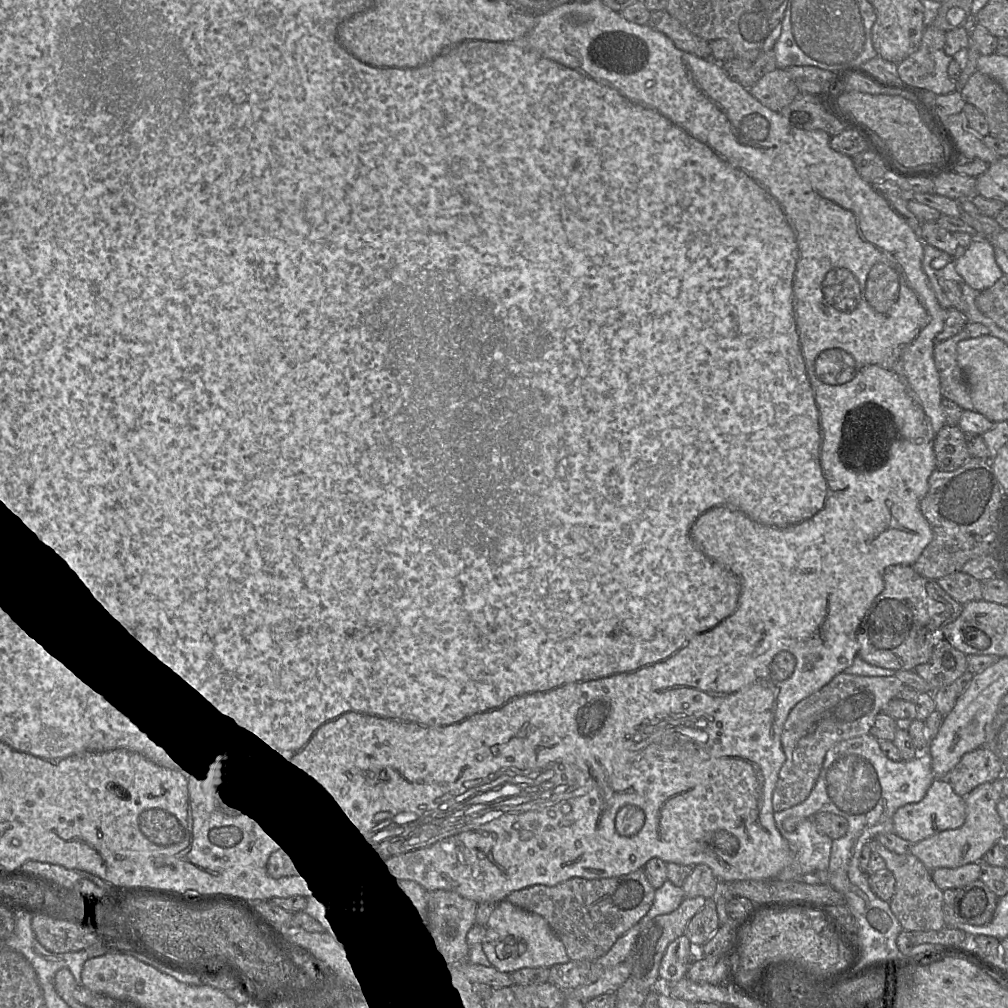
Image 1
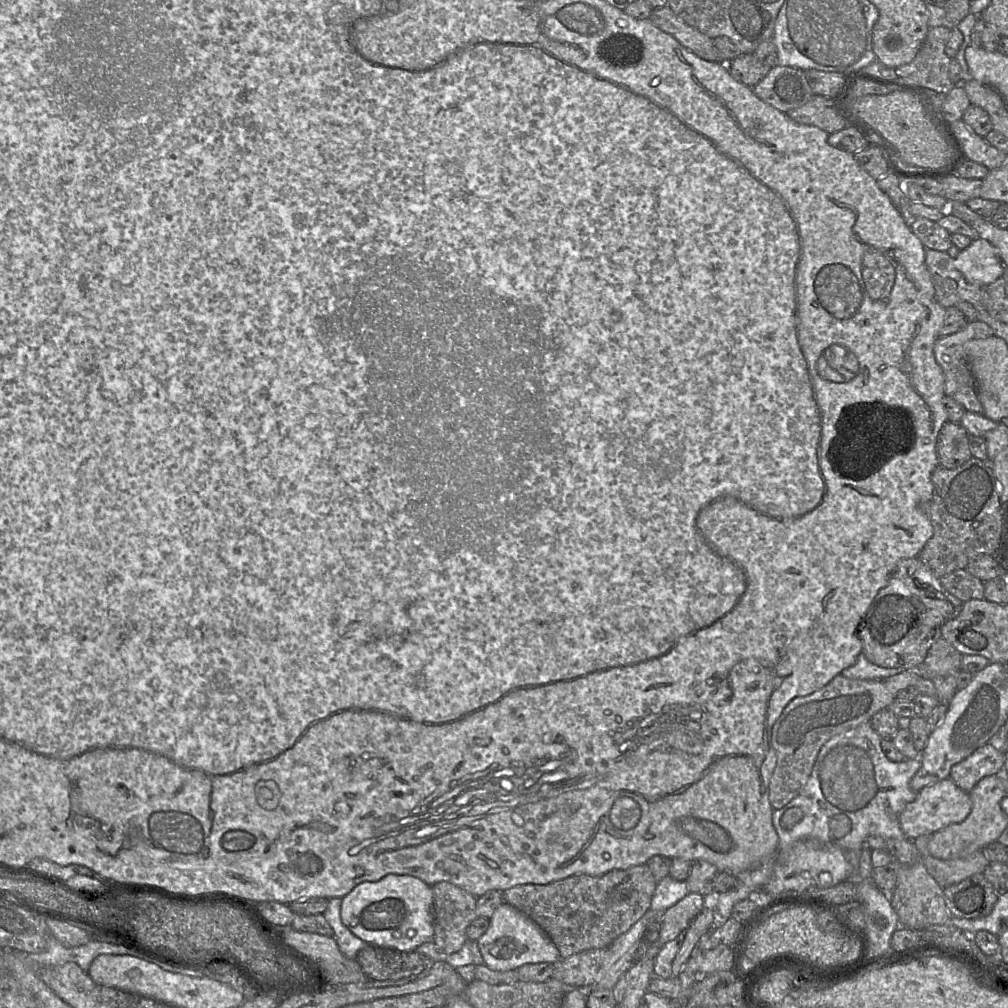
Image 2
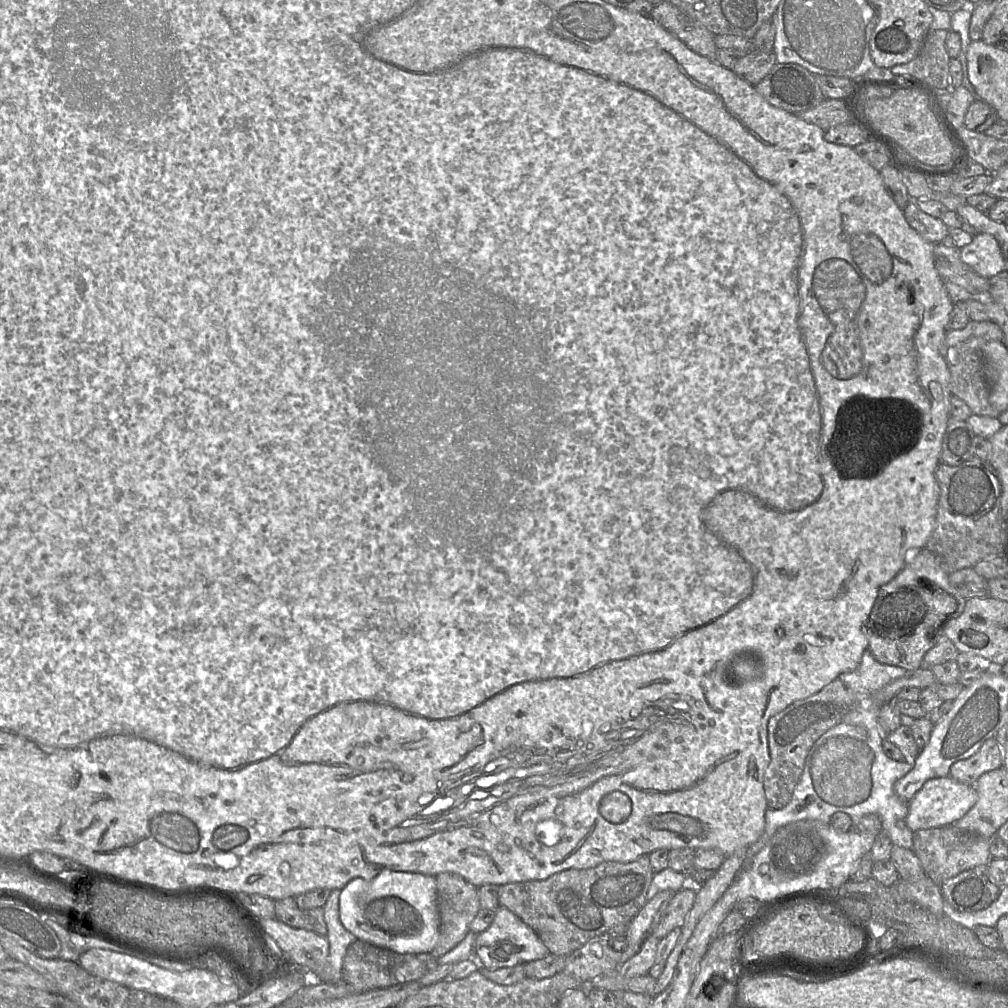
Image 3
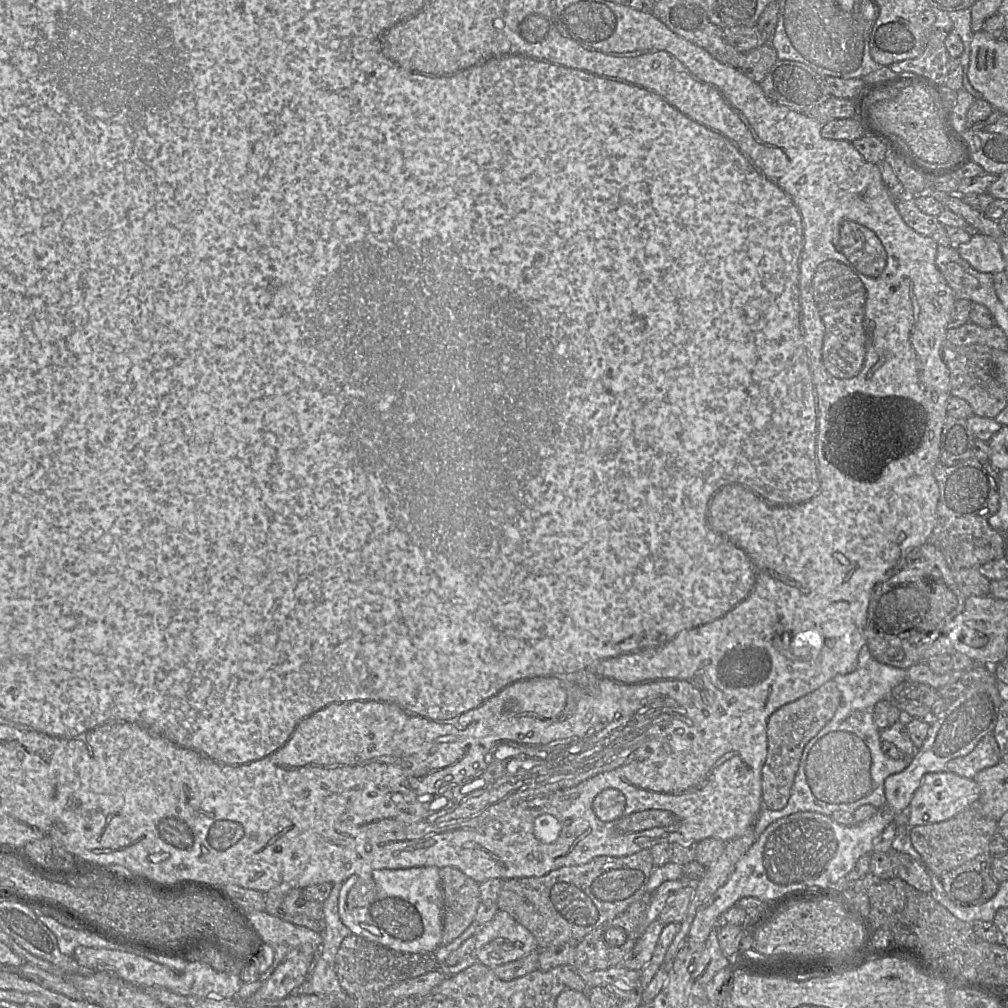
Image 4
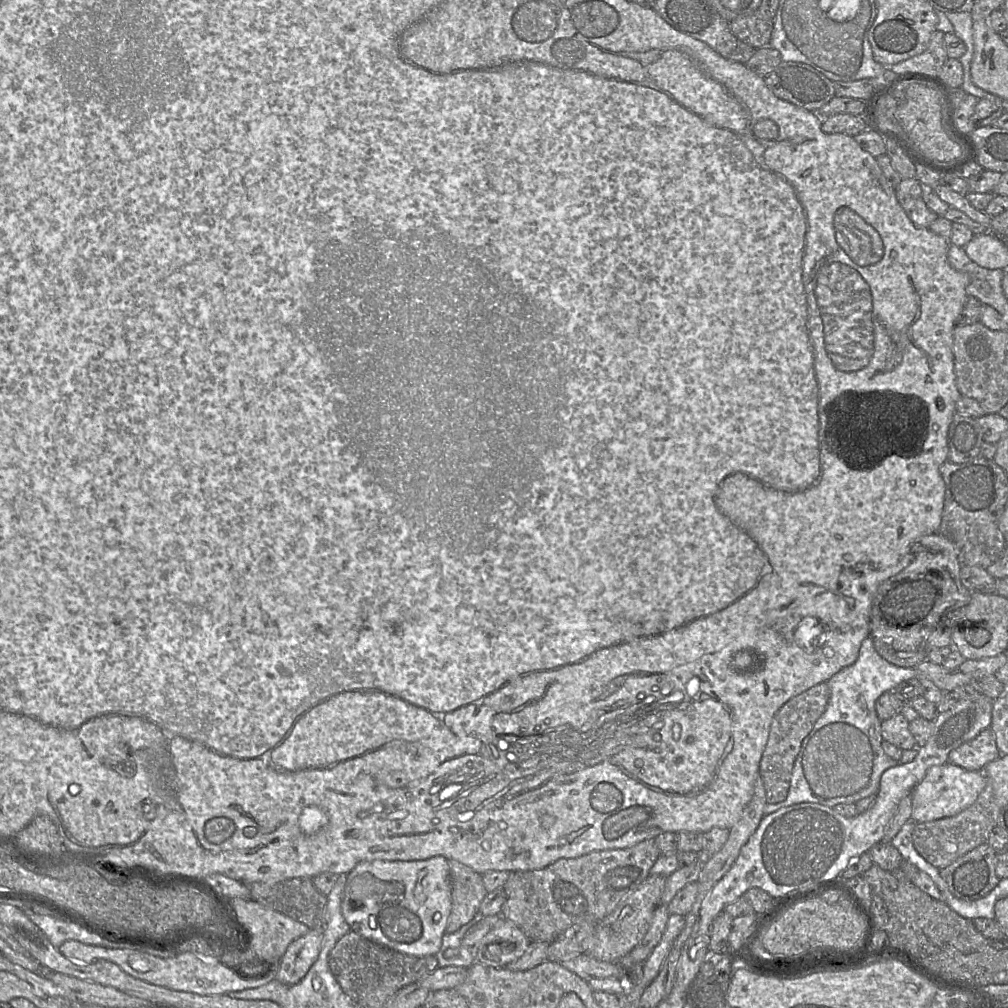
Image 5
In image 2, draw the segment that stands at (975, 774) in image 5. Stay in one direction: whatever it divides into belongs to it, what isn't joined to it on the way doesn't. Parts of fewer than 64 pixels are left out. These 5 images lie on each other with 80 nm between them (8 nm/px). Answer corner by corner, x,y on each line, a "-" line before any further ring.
950,778
922,788
916,799
908,803
899,815
899,823
905,837
909,840
922,835
932,835
951,825
964,821
972,808
969,793
961,790

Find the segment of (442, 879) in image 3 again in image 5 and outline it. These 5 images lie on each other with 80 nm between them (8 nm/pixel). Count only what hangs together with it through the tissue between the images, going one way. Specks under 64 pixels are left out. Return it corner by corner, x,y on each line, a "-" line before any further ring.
456,860
448,861
452,907
445,932
454,933
474,918
487,892
481,874

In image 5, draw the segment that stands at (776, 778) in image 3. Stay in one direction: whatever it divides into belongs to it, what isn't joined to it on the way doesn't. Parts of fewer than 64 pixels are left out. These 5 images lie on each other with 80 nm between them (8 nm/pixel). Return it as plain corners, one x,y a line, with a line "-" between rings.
822,682
788,700
773,716
767,744
759,765
767,803
776,804
786,799
795,759
800,751
802,741
824,713
829,697
829,686
826,682

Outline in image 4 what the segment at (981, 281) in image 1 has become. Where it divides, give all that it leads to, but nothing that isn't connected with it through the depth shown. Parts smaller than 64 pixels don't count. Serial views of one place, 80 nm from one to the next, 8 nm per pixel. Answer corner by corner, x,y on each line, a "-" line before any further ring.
975,234
957,250
960,256
979,272
995,274
1005,270
1000,245
988,235

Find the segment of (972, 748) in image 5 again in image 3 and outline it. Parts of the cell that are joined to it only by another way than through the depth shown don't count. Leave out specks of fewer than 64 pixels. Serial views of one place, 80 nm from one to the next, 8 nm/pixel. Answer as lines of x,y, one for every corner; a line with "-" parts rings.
990,738
974,755
953,763
949,776
958,782
974,786
982,774
1002,766
1002,749
996,738

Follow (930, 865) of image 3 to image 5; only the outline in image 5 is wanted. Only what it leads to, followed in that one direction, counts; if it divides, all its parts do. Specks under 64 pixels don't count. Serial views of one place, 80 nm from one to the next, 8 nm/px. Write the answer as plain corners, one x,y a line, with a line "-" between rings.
986,778
983,791
967,809
952,817
916,823
912,834
913,845
928,863
938,869
945,868
967,852
987,843
990,831
997,826
1000,809
994,802
992,784

